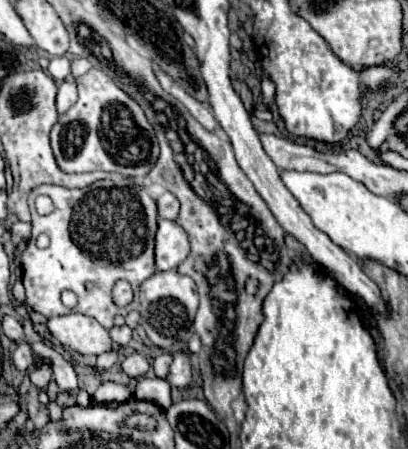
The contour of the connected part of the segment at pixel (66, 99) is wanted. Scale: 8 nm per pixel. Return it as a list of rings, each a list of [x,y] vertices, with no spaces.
[[[66,79],[60,87],[58,87],[58,97],[56,97],[56,107],[58,107],[58,113],[64,113],[70,105],[76,103],[76,83],[74,79]]]

